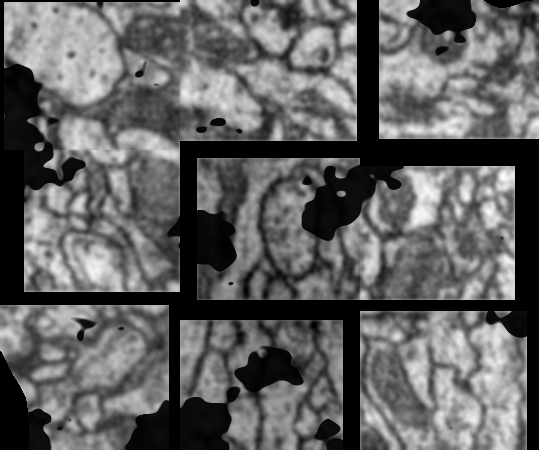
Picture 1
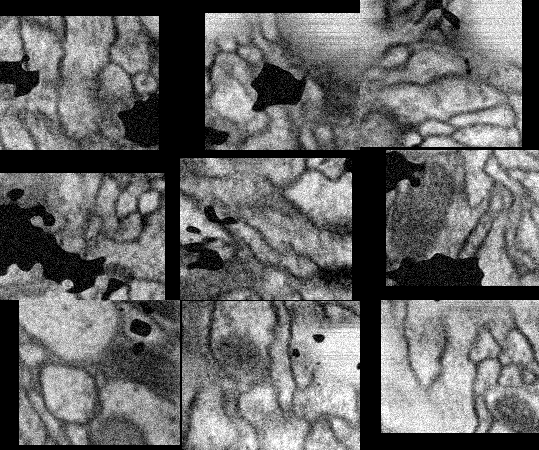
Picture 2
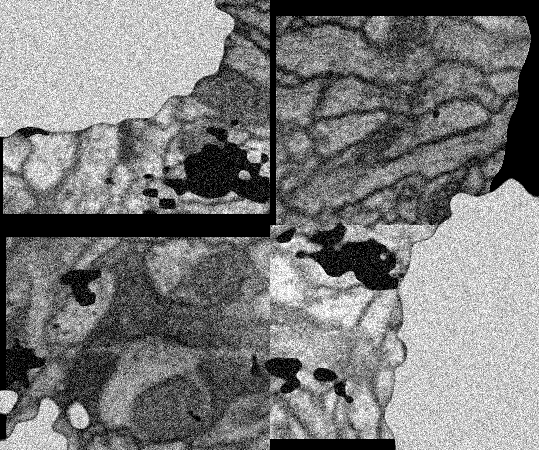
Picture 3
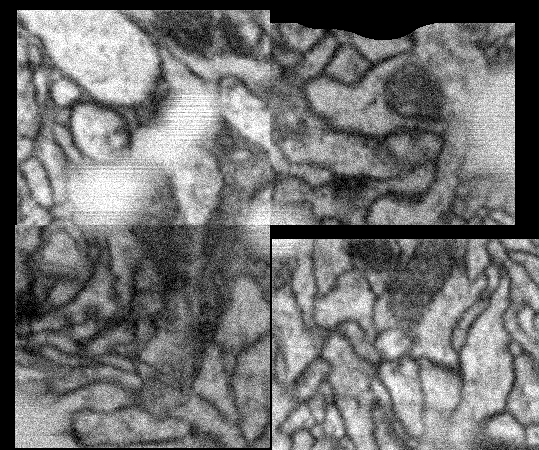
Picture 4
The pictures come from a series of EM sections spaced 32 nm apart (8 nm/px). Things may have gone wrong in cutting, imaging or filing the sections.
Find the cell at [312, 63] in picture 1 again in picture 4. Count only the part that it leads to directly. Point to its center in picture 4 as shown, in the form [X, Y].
[322, 54]

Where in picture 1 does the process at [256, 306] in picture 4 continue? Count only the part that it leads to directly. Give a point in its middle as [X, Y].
[225, 336]

